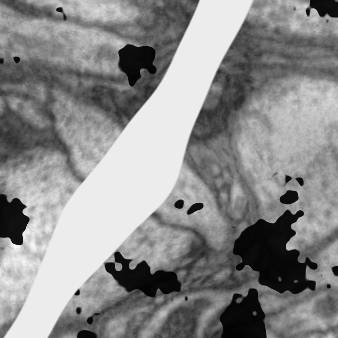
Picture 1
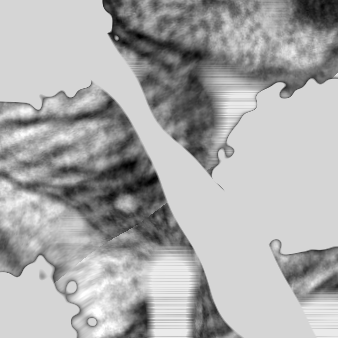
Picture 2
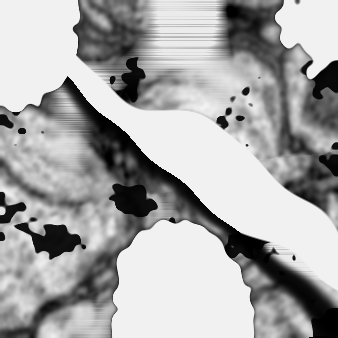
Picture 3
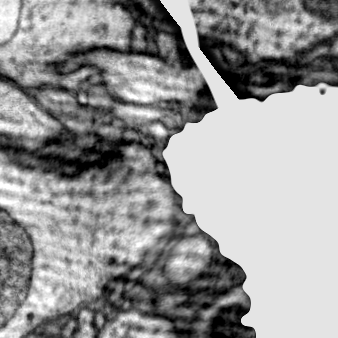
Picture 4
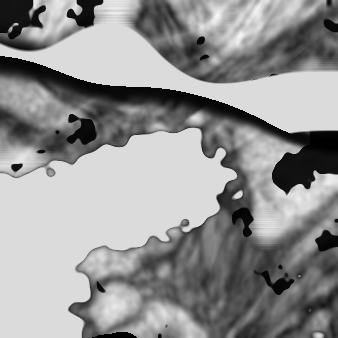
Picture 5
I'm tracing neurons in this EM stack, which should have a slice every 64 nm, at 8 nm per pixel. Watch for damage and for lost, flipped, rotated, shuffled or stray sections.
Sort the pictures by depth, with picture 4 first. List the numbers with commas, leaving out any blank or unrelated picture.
4, 5, 2, 3, 1

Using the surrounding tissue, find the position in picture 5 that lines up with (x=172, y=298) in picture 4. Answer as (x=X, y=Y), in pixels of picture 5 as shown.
(x=207, y=311)

